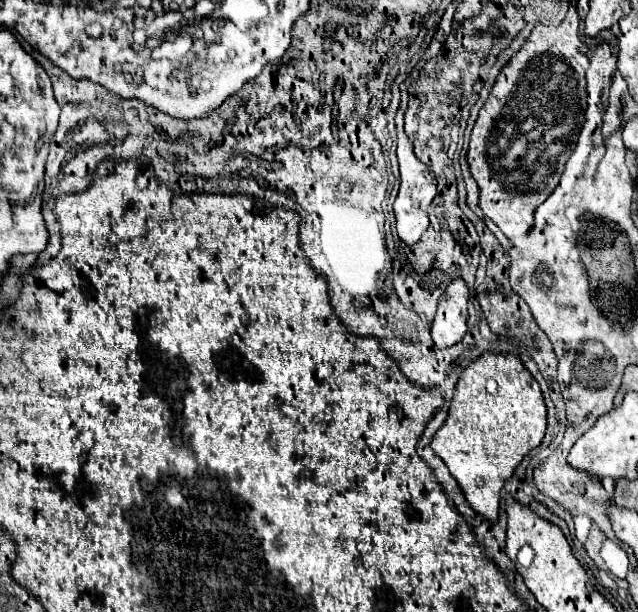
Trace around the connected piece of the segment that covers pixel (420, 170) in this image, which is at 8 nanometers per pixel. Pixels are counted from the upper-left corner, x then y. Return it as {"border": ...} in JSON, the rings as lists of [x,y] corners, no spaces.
{"border":[[[404,85],[400,89],[400,93],[402,93],[402,103],[396,113],[396,135],[398,135],[396,155],[398,155],[398,163],[400,163],[400,191],[394,201],[394,215],[396,215],[396,231],[398,231],[400,241],[406,245],[414,245],[420,239],[420,235],[428,229],[428,223],[430,223],[428,221],[428,205],[432,203],[432,199],[436,195],[436,177],[414,155],[414,149],[404,133],[404,111],[406,111],[406,103],[408,103],[408,91],[404,89]]]}

